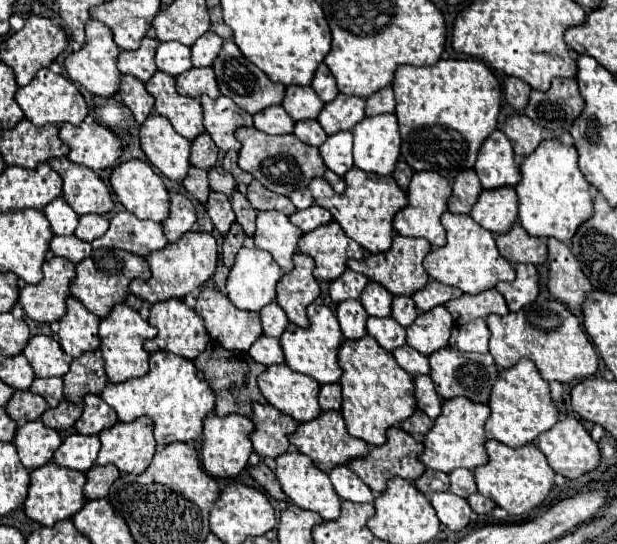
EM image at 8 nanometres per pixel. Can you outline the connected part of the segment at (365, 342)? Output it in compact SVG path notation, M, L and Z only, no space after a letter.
M370 335L356 341L346 339L338 347L338 365L342 369L342 415L348 433L368 445L386 443L386 429L400 425L416 409L412 375L400 369L392 353L382 349Z

